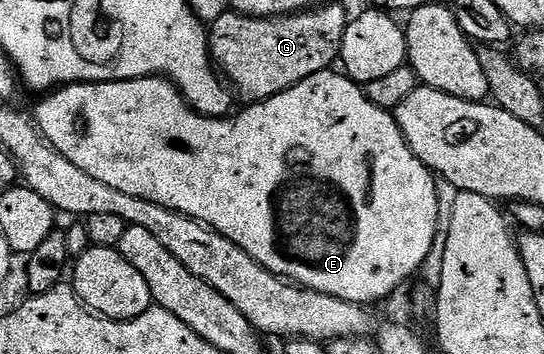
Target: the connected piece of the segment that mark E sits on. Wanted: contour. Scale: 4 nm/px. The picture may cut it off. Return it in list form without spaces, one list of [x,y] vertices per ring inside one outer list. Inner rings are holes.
[[[335,71],[313,74],[305,78],[305,82],[297,82],[297,86],[273,98],[248,103],[244,112],[236,111],[228,116],[203,116],[195,111],[178,88],[165,76],[110,80],[104,84],[68,84],[44,95],[40,99],[43,101],[36,106],[35,112],[33,111],[33,119],[44,138],[61,154],[65,154],[65,158],[69,158],[73,166],[85,170],[89,178],[97,178],[97,182],[105,182],[105,186],[113,186],[113,190],[121,190],[121,194],[129,194],[133,198],[141,198],[157,206],[165,206],[169,210],[208,224],[212,230],[229,238],[229,242],[241,246],[241,250],[245,250],[249,258],[265,266],[265,270],[269,270],[274,276],[281,276],[301,288],[317,290],[321,294],[329,294],[345,302],[371,306],[374,300],[383,300],[390,292],[397,291],[426,262],[427,255],[434,248],[436,251],[435,235],[438,232],[440,235],[441,232],[438,188],[440,185],[431,169],[419,161],[417,154],[413,154],[394,115],[386,108],[373,106],[373,102],[369,102],[366,91],[360,85],[342,71]]]

